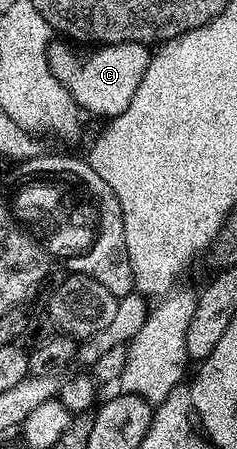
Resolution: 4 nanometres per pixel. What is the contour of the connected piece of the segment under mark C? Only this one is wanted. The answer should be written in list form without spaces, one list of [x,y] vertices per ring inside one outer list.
[[[53,39],[49,42],[47,63],[55,79],[59,79],[59,83],[63,83],[67,91],[71,91],[78,109],[86,114],[94,113],[97,117],[112,119],[127,111],[127,103],[131,103],[139,83],[143,83],[150,56],[150,46],[130,41],[114,45],[78,47],[65,39]]]

